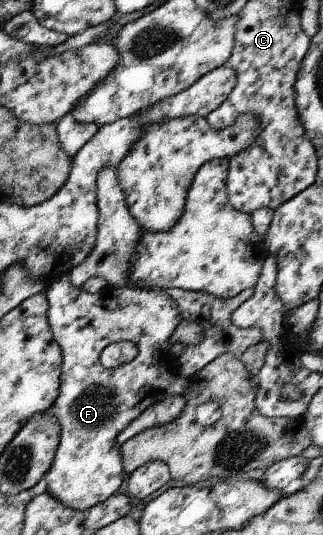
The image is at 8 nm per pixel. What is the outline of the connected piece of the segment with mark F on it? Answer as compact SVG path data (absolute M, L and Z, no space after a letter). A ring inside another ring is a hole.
M62 274L57 280L52 279L47 288L50 291L49 308L50 319L54 319L54 335L58 335L57 342L62 343L61 354L66 355L66 373L61 373L62 391L51 409L60 424L59 444L43 482L51 498L84 512L112 498L122 487L126 469L121 449L115 446L120 432L151 405L170 396L183 396L189 383L195 379L182 375L180 361L174 358L169 348L170 335L181 322L182 315L177 301L166 290L106 285L100 291L90 293L75 286L71 279L71 275ZM124 340L137 345L139 356L136 360L116 369L103 366L101 355L105 347Z

